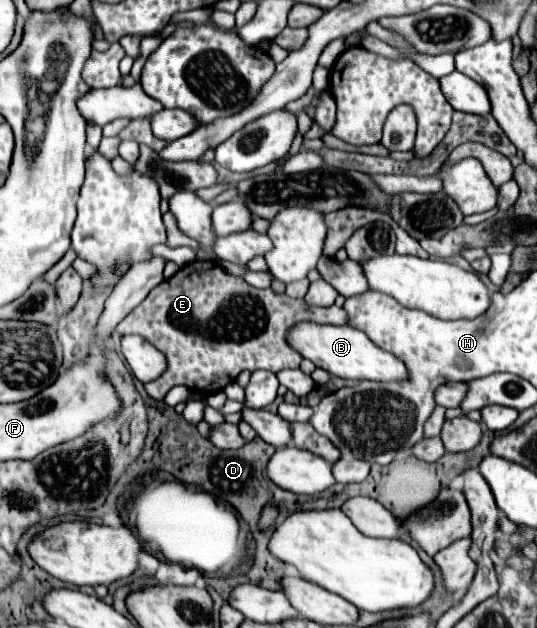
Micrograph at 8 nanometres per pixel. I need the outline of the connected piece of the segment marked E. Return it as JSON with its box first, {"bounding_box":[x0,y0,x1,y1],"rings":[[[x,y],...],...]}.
{"bounding_box":[116,262,348,400],"rings":[[[190,262],[172,278],[154,286],[154,290],[116,326],[116,332],[120,336],[138,334],[166,356],[166,372],[144,386],[154,400],[162,400],[168,390],[178,384],[188,386],[192,392],[198,390],[202,394],[214,394],[224,390],[228,382],[234,382],[242,370],[270,370],[276,374],[284,368],[300,368],[302,354],[292,350],[286,340],[288,330],[300,322],[344,326],[348,324],[348,314],[338,306],[318,308],[308,306],[302,300],[292,300],[286,294],[274,294],[270,288],[258,290],[240,278],[230,276],[218,262]]]}

